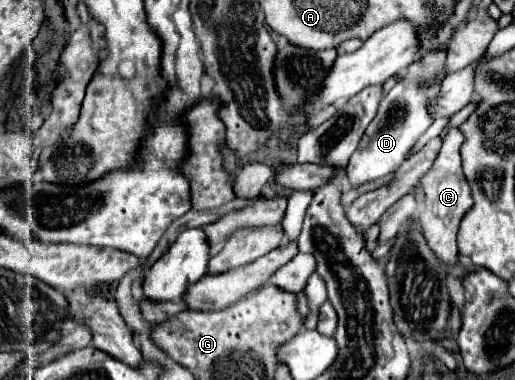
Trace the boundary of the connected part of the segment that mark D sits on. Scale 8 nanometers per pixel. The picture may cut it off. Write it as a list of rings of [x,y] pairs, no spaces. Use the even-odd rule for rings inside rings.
[[[446,49],[438,51],[438,53],[428,53],[420,63],[412,63],[408,67],[406,79],[396,83],[390,89],[390,93],[380,101],[374,121],[368,125],[356,153],[352,153],[352,157],[348,161],[346,181],[350,183],[350,187],[360,187],[360,185],[372,183],[376,179],[382,179],[382,177],[394,173],[404,163],[404,159],[408,157],[408,153],[412,151],[412,147],[416,145],[420,135],[432,125],[432,119],[428,117],[428,111],[426,111],[426,103],[430,99],[434,99],[440,91],[440,85],[424,89],[424,87],[420,87],[420,81],[434,79],[444,69],[444,61],[446,61]]]

